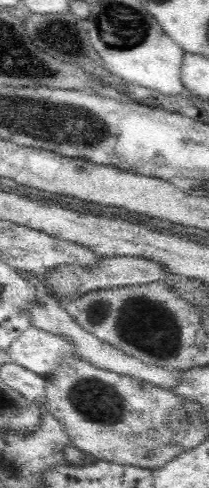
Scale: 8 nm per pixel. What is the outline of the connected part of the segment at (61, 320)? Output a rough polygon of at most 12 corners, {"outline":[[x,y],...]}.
{"outline":[[36,274],[32,328],[74,344],[84,362],[156,388],[182,382],[182,370],[158,368],[84,332]]}

